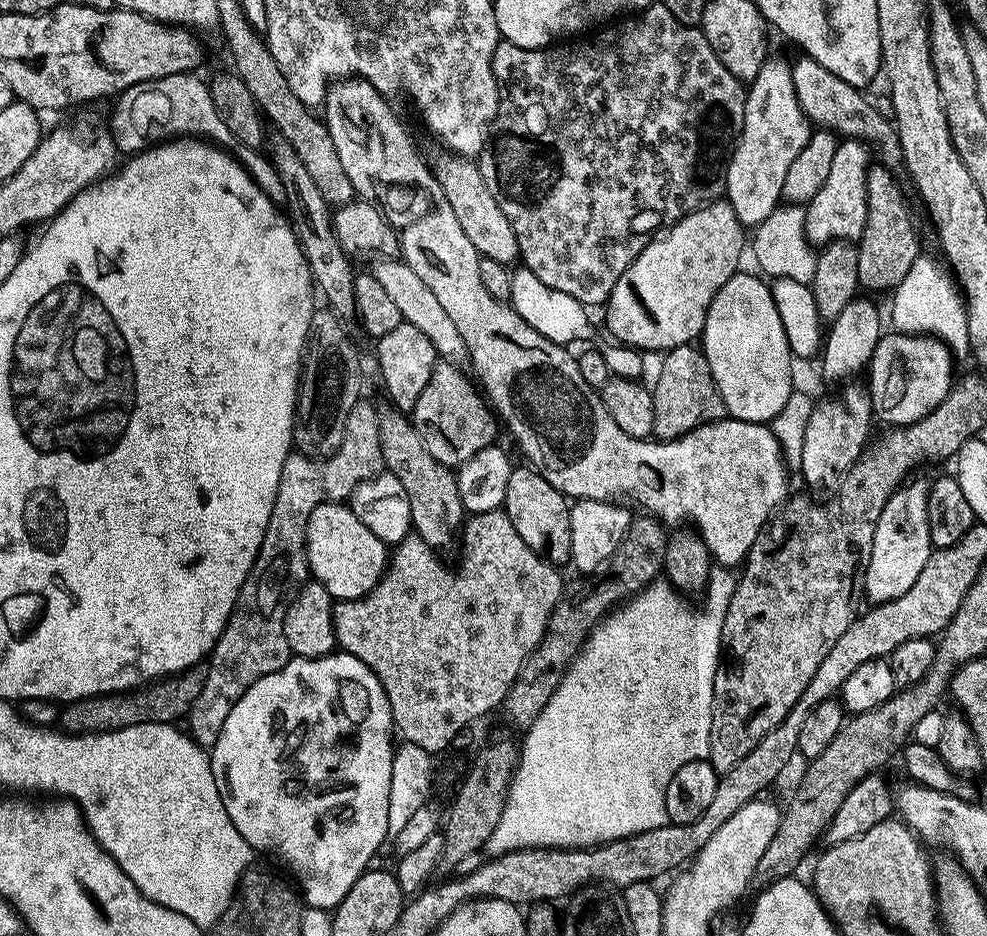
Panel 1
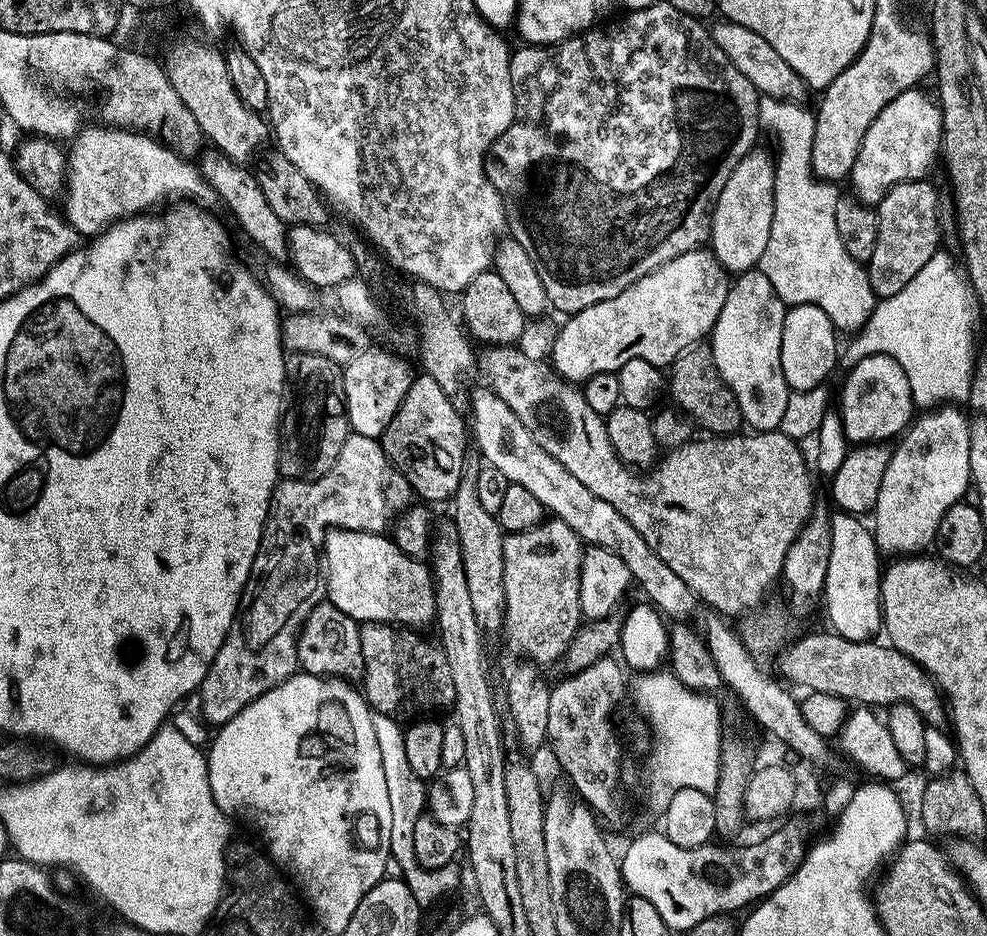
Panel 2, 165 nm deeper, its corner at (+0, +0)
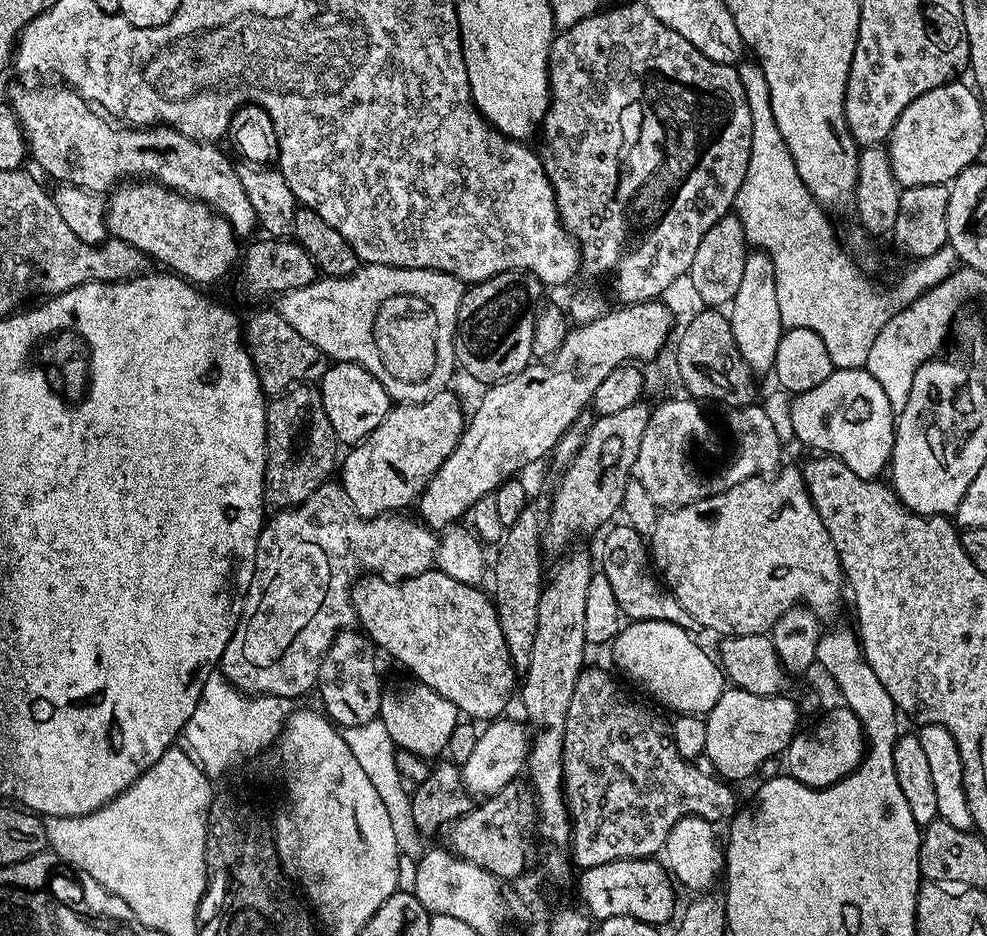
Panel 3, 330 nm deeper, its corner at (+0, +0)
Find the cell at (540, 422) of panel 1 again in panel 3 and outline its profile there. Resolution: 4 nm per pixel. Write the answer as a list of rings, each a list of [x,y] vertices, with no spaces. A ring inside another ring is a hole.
[[[781,467],[771,478],[751,476],[746,478],[746,482],[738,482],[738,486],[730,486],[730,490],[722,494],[714,494],[693,504],[681,504],[671,510],[661,511],[650,537],[650,559],[663,583],[674,598],[686,608],[687,613],[692,614],[704,630],[717,632],[717,637],[720,638],[771,633],[774,622],[778,622],[778,618],[782,618],[786,610],[797,607],[801,602],[803,607],[809,608],[816,615],[817,619],[827,622],[839,610],[840,595],[845,595],[846,592],[844,572],[840,569],[840,559],[834,550],[834,542],[830,542],[830,534],[826,526],[822,526],[822,518],[818,518],[818,510],[814,510],[814,502],[808,493],[804,473],[799,467]]]

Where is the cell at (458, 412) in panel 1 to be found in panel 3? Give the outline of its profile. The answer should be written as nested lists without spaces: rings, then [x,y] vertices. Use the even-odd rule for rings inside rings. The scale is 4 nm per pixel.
[[[452,390],[436,392],[428,400],[420,404],[401,404],[389,407],[386,418],[377,428],[359,444],[347,449],[348,457],[343,457],[338,468],[338,483],[343,488],[346,498],[352,503],[353,510],[359,516],[382,516],[404,510],[407,504],[415,505],[420,499],[420,493],[434,478],[434,474],[450,458],[455,450],[460,436],[464,433],[466,412],[460,409]]]

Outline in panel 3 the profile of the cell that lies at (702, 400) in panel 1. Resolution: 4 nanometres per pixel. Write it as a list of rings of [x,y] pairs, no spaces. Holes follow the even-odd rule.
[[[705,306],[702,311],[697,314],[688,324],[683,325],[680,341],[675,341],[674,347],[677,358],[677,374],[679,383],[684,383],[684,388],[689,397],[695,398],[697,401],[705,402],[709,400],[712,404],[725,404],[725,409],[745,408],[751,404],[757,403],[756,397],[756,380],[757,377],[752,371],[742,354],[738,350],[738,346],[734,342],[734,330],[732,329],[731,319],[727,315],[724,316],[719,307]]]

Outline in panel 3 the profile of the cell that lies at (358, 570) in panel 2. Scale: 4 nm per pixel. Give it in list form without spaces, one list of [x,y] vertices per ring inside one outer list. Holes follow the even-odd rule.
[[[439,570],[419,572],[416,576],[409,576],[399,582],[375,574],[368,574],[363,578],[357,579],[352,585],[352,608],[356,611],[356,619],[364,635],[372,641],[373,645],[375,645],[381,653],[389,652],[402,667],[409,668],[409,670],[416,675],[413,677],[415,677],[419,683],[430,686],[430,690],[442,694],[442,698],[450,698],[450,702],[454,702],[456,709],[465,717],[473,716],[476,720],[491,722],[503,713],[500,711],[507,706],[508,699],[510,699],[511,696],[513,699],[514,693],[518,688],[518,672],[517,669],[513,668],[512,660],[508,657],[506,638],[502,638],[502,626],[498,622],[496,605],[490,599],[489,593],[487,596],[486,593],[480,591],[484,590],[481,590],[474,584],[454,582],[454,578],[450,578],[447,574]]]

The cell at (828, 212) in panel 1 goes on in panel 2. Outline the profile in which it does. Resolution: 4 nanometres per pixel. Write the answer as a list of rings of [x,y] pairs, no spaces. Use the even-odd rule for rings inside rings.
[[[919,87],[906,90],[894,98],[870,122],[862,146],[858,146],[858,158],[854,158],[854,170],[850,177],[851,195],[863,204],[875,206],[886,198],[894,186],[907,180],[922,180],[929,175],[932,167],[937,167],[941,159],[942,114],[940,105],[931,95],[920,92]]]

